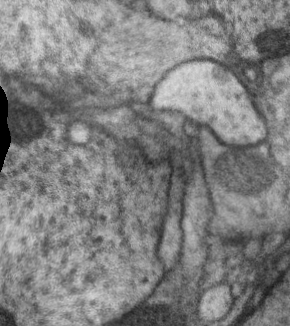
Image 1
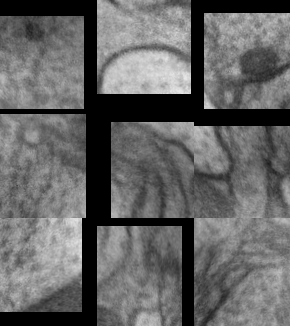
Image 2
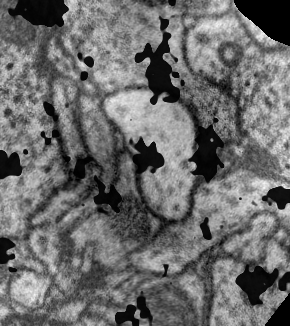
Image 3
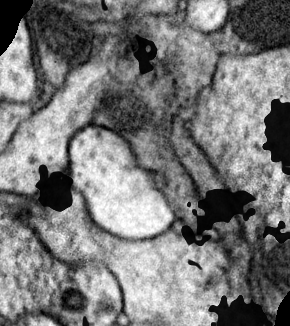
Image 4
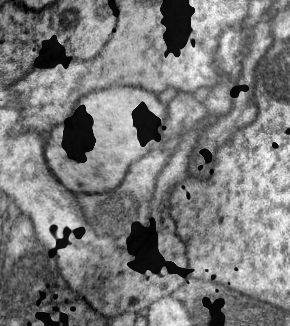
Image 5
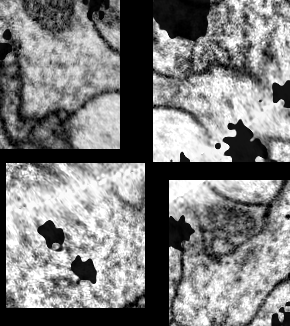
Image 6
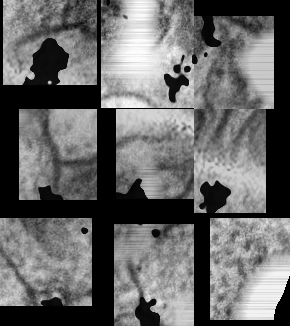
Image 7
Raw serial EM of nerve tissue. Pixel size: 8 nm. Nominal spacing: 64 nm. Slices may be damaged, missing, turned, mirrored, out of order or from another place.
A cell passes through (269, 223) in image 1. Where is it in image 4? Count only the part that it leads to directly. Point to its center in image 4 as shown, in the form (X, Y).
(135, 111)

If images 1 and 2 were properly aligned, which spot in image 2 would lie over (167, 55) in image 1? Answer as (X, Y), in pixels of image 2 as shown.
(113, 39)

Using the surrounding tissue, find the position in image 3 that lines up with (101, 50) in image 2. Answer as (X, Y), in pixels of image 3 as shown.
(137, 76)

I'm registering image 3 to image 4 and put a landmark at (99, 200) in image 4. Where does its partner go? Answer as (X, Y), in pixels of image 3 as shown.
(181, 138)

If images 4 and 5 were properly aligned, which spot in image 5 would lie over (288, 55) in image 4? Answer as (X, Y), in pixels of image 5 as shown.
(263, 286)

